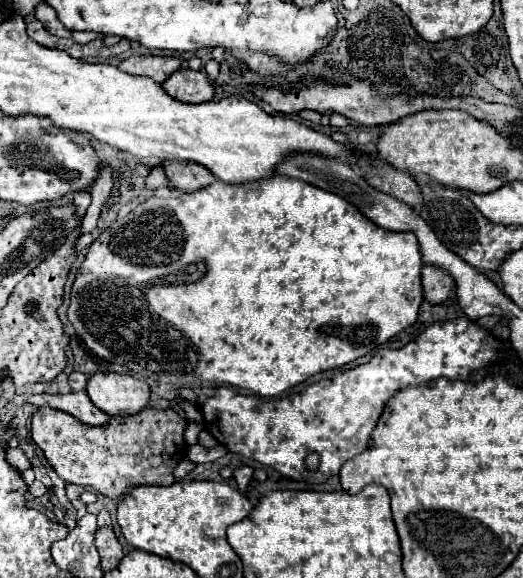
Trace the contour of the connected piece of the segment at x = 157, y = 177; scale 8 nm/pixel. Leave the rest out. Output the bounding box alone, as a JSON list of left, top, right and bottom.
[146,165,168,189]

